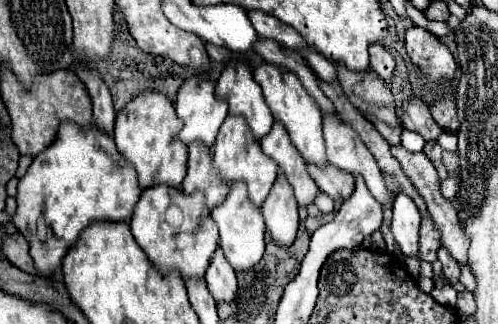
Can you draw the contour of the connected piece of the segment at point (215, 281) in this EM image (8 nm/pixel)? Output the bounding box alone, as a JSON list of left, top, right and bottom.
[205,248,237,302]

